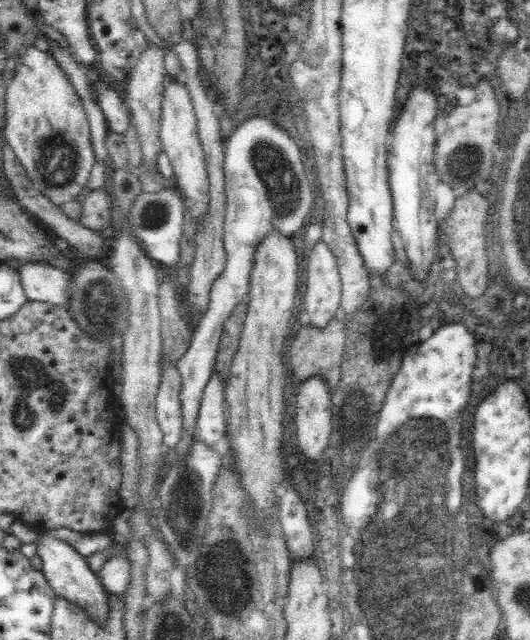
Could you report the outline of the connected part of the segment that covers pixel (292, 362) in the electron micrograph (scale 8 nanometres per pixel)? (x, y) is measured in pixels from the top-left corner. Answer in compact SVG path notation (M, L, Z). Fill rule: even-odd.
M337 314L323 329L309 323L298 331L289 347L288 367L293 371L293 377L299 385L311 376L323 378L330 385L330 389L337 385L341 379L341 359L343 359L344 345L347 341L346 326L346 320L342 314Z

